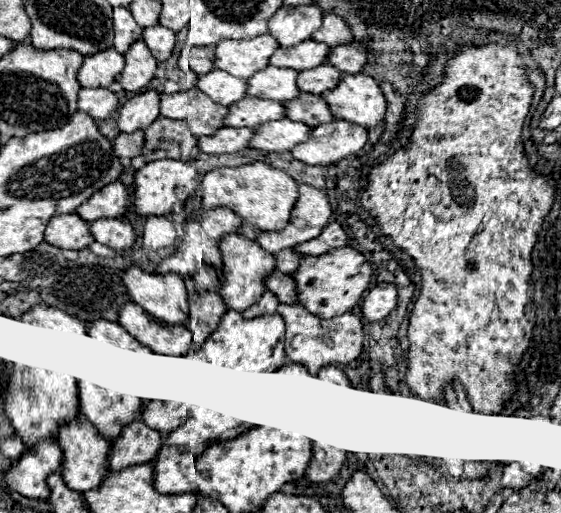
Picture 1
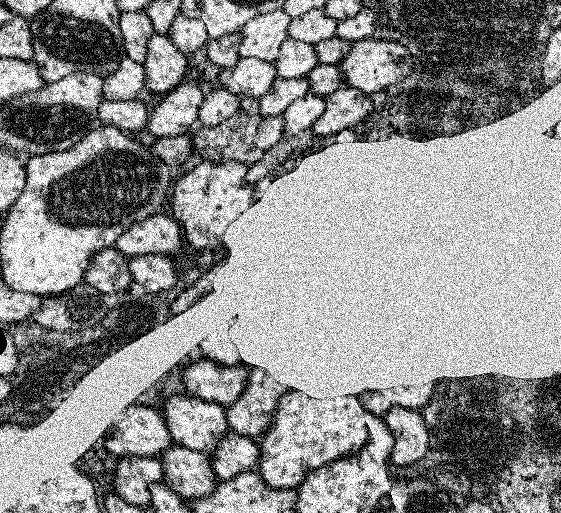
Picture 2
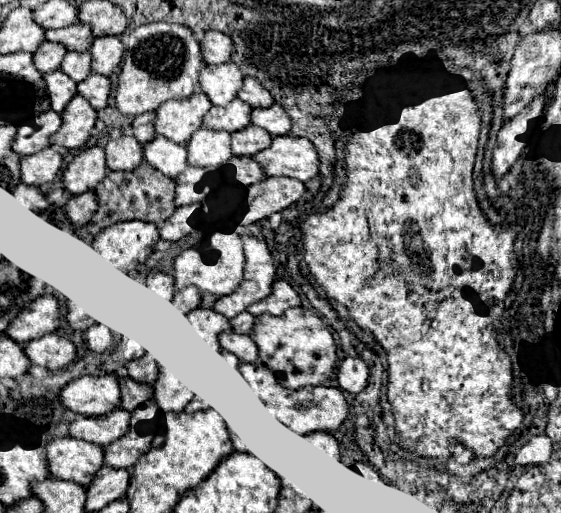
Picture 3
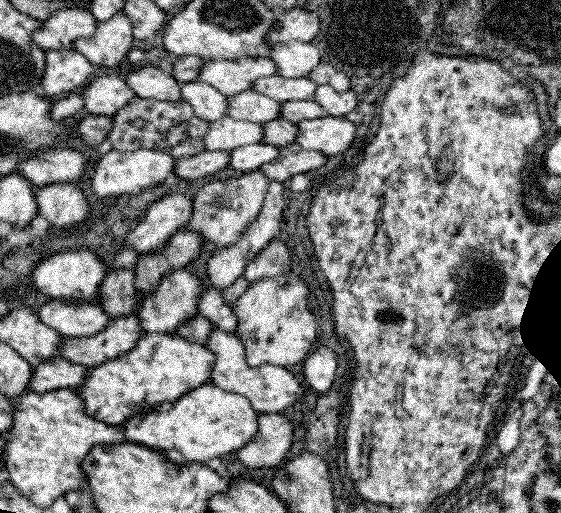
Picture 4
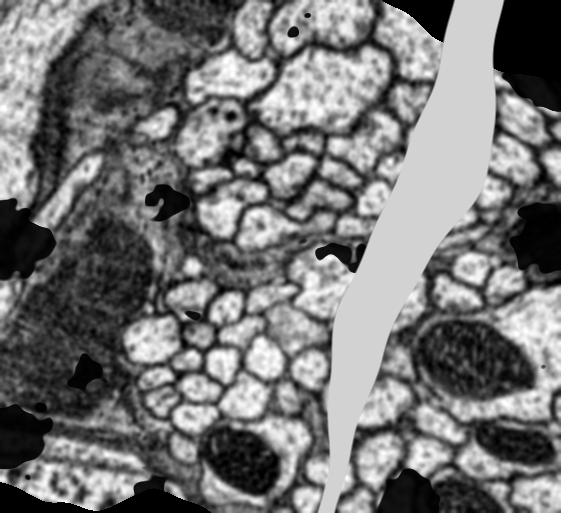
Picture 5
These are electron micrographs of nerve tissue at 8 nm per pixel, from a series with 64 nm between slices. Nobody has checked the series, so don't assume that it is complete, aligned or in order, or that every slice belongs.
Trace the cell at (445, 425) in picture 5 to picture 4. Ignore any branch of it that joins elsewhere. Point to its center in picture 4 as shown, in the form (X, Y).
(66, 70)

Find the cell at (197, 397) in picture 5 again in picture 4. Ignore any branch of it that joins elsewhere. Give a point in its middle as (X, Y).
(282, 90)

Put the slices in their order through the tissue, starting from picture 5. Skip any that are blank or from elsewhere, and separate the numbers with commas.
5, 2, 1, 3, 4

